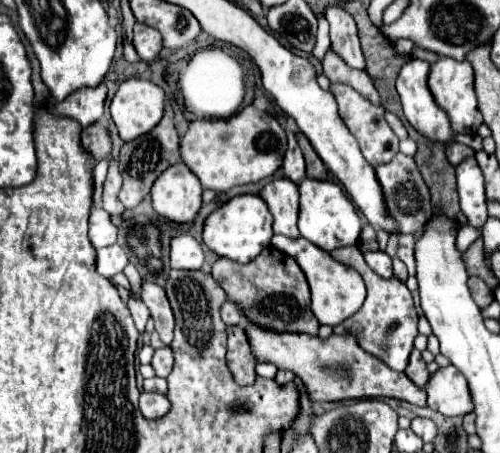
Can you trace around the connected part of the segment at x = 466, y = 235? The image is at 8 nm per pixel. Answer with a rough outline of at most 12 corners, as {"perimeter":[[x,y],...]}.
{"perimeter":[[463,225],[456,246],[464,252],[482,235],[482,230]]}

